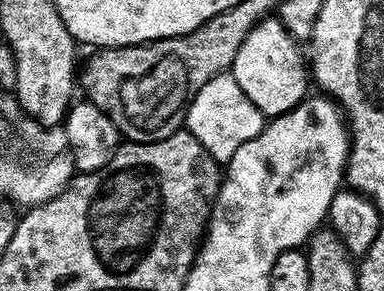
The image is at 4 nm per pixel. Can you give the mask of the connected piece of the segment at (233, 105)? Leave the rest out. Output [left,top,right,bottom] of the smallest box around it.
[185,71,264,163]

